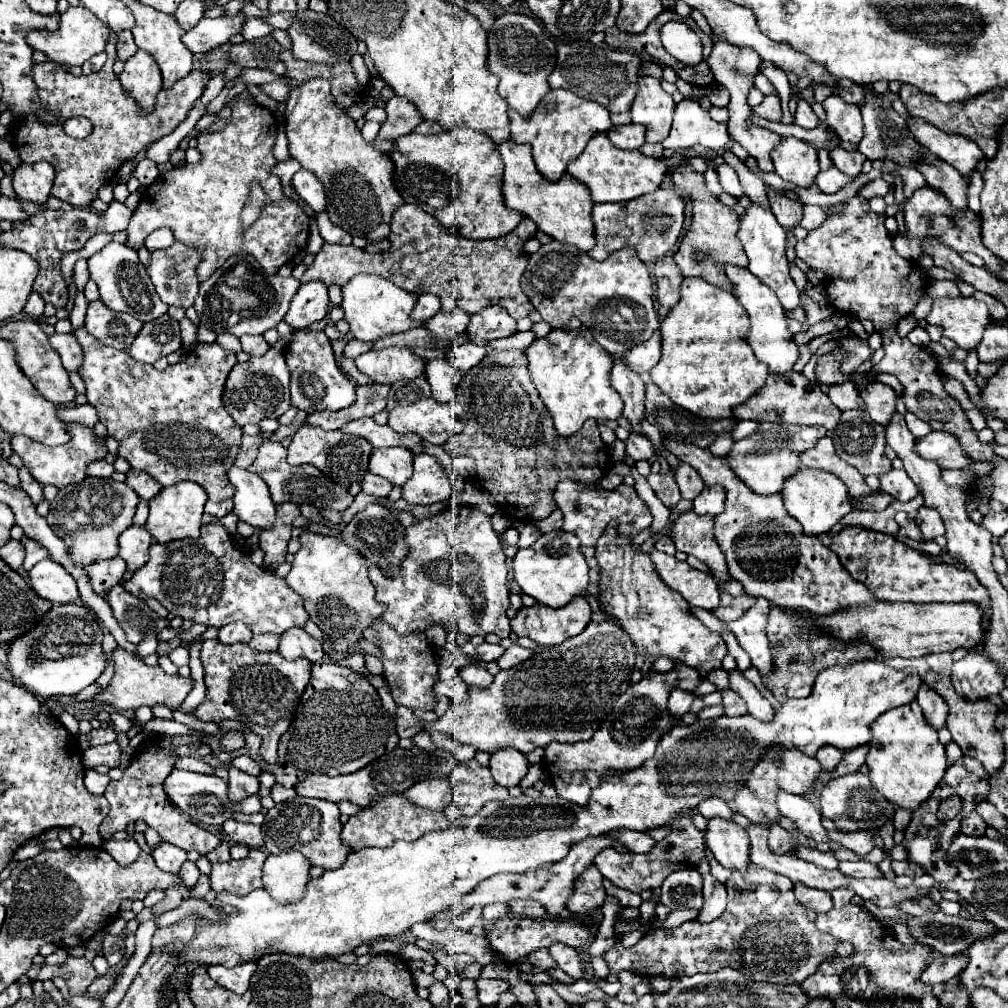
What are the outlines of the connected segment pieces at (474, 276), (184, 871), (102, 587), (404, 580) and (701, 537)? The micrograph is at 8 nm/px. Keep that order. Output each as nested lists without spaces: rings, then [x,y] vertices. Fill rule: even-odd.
[[[401,205],[395,209],[391,219],[389,251],[367,253],[351,245],[345,247],[323,243],[321,251],[315,255],[315,261],[303,273],[301,283],[321,279],[327,285],[345,285],[353,275],[373,271],[413,295],[437,295],[441,299],[443,311],[459,307],[469,315],[475,315],[485,307],[499,305],[513,319],[521,319],[527,317],[533,309],[531,301],[521,291],[521,275],[527,267],[527,253],[523,245],[527,239],[535,237],[535,233],[535,223],[531,219],[523,219],[523,223],[519,223],[519,227],[511,231],[511,235],[471,241],[451,229],[445,229],[437,219],[433,219],[417,205]]]
[[[187,860],[181,866],[181,869],[179,871],[179,875],[180,875],[183,883],[186,886],[191,887],[197,883],[201,873],[198,870],[198,868],[196,867],[195,863]]]
[[[113,557],[113,559],[105,559],[105,561],[97,561],[85,567],[95,593],[105,595],[113,585],[117,585],[123,579],[123,573],[127,569],[127,563],[123,563],[121,557]]]
[[[459,505],[451,511],[437,513],[429,519],[421,519],[415,525],[407,527],[405,543],[409,547],[407,557],[401,563],[401,575],[393,581],[385,579],[381,573],[375,573],[375,567],[369,569],[369,577],[377,589],[375,599],[385,603],[387,609],[381,615],[399,635],[407,635],[409,631],[423,631],[431,623],[449,623],[457,631],[465,635],[487,635],[497,633],[501,639],[509,637],[509,587],[507,587],[507,569],[505,569],[505,553],[499,545],[499,537],[491,527],[489,515]]]
[[[685,511],[673,519],[671,541],[675,543],[677,551],[687,555],[695,555],[703,563],[707,563],[715,577],[727,577],[725,555],[719,549],[713,537],[713,517],[711,515],[697,515],[695,511]]]

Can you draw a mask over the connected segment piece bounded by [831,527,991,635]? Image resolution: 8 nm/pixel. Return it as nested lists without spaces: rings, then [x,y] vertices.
[[[843,527],[833,537],[831,551],[839,555],[841,565],[851,573],[851,577],[865,583],[879,601],[891,601],[891,603],[975,601],[982,610],[981,625],[985,635],[991,617],[990,597],[987,589],[979,583],[979,579],[975,579],[971,571],[957,569],[953,563],[937,565],[921,551],[915,551],[909,545],[897,541],[893,535],[877,533],[865,527]]]

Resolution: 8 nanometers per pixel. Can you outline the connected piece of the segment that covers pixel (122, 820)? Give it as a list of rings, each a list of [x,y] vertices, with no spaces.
[[[175,735],[175,737],[167,737],[167,739],[169,739],[169,747],[161,747],[157,743],[157,737],[151,737],[143,747],[137,749],[133,763],[125,769],[125,775],[119,781],[111,781],[107,785],[105,799],[109,801],[109,813],[103,819],[99,833],[107,841],[115,831],[123,831],[123,829],[127,829],[127,825],[131,825],[135,821],[145,821],[149,827],[153,827],[161,835],[163,841],[177,845],[185,851],[197,849],[201,855],[207,855],[209,851],[219,847],[221,839],[217,835],[201,829],[199,825],[191,823],[185,815],[181,815],[181,811],[171,803],[169,795],[163,789],[163,781],[167,779],[167,775],[175,767],[175,761],[179,759],[179,755],[175,753],[177,747],[181,747],[181,745],[199,747],[197,735]]]

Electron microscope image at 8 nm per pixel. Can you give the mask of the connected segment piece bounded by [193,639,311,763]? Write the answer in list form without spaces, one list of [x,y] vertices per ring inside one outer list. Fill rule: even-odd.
[[[207,639],[203,641],[201,647],[201,663],[205,669],[205,685],[207,685],[207,697],[203,701],[203,705],[199,705],[193,713],[193,717],[197,721],[203,723],[221,723],[227,719],[239,721],[245,727],[249,727],[253,733],[259,733],[262,737],[262,745],[260,755],[267,763],[277,763],[277,743],[281,739],[281,735],[287,731],[287,727],[291,725],[295,707],[299,705],[299,699],[305,691],[305,685],[309,683],[311,677],[311,663],[303,657],[295,659],[295,661],[287,661],[283,659],[279,653],[259,653],[255,649],[251,649],[249,645],[225,645],[219,643],[219,639]]]

